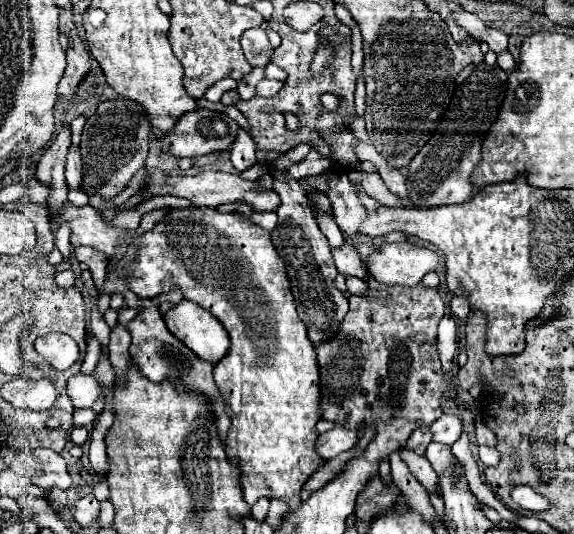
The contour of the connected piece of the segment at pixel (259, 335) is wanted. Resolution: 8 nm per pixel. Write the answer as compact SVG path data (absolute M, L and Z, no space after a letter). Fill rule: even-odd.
M65 201L61 211L51 211L51 223L63 225L69 223L71 229L71 251L81 245L103 251L107 257L115 255L117 237L127 239L127 243L137 245L137 261L127 273L129 289L135 291L141 299L155 297L173 289L175 285L183 291L185 299L211 311L227 329L231 337L229 353L215 365L215 385L223 393L227 403L227 415L231 427L225 437L227 455L233 465L241 469L241 485L245 501L253 505L259 497L283 499L289 505L289 511L295 511L301 505L301 487L305 481L325 463L317 457L315 441L319 413L319 365L315 361L315 349L307 337L305 325L299 321L291 285L285 275L283 259L277 255L269 231L259 225L249 223L243 215L237 213L217 213L215 209L167 209L165 221L157 223L153 231L133 239L127 237L127 231L105 223L99 217L99 211L91 205L75 207L71 201Z

